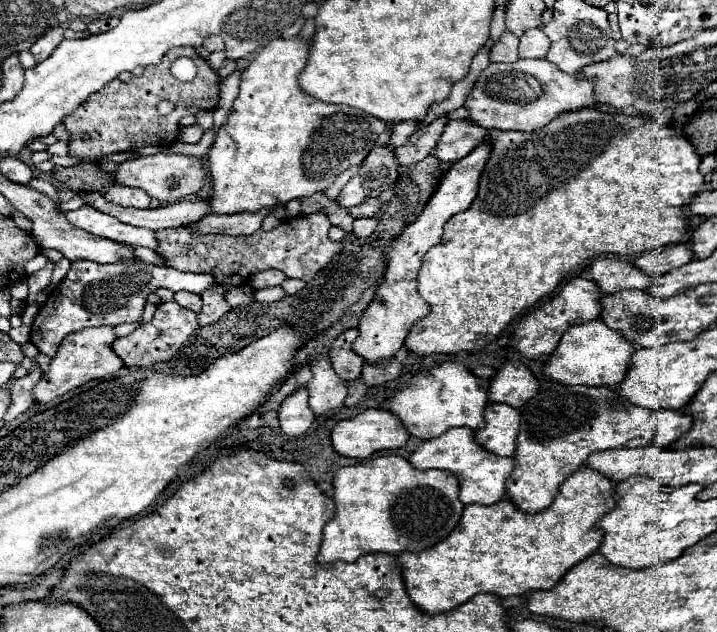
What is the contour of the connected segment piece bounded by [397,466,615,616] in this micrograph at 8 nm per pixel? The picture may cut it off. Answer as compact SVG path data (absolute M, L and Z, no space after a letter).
M581 466L561 484L553 504L539 514L525 514L507 498L493 506L465 506L457 528L445 540L423 552L397 554L413 606L435 616L481 592L507 598L527 590L551 590L571 566L599 550L603 532L597 532L595 524L615 508L613 492L615 484L609 478Z

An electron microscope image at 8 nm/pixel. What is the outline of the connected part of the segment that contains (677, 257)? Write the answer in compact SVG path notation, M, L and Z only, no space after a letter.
M675 244L675 246L667 246L667 248L649 250L641 256L637 256L633 264L635 264L635 268L643 270L645 274L657 278L661 274L667 274L673 268L687 264L691 258L693 258L693 254L687 244Z

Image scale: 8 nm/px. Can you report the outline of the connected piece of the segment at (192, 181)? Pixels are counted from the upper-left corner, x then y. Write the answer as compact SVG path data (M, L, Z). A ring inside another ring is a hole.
M157 152L155 156L133 158L133 160L119 164L119 168L115 170L115 182L117 184L141 188L151 198L157 198L159 202L167 202L167 204L199 192L205 186L205 180L207 180L207 172L203 168L201 158L173 154L173 152Z

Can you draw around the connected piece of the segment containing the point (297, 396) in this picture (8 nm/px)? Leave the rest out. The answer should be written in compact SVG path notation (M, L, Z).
M297 388L279 406L279 426L287 436L301 436L309 430L315 416L307 402L307 388Z

